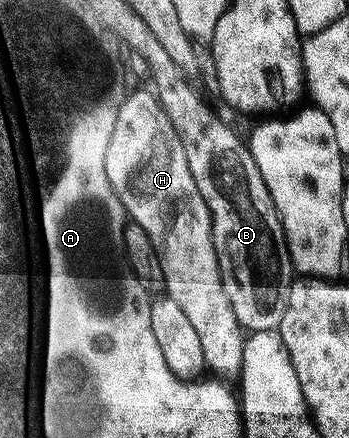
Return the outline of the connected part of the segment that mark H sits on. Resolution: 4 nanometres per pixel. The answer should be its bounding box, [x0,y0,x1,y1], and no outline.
[106,89,245,379]

